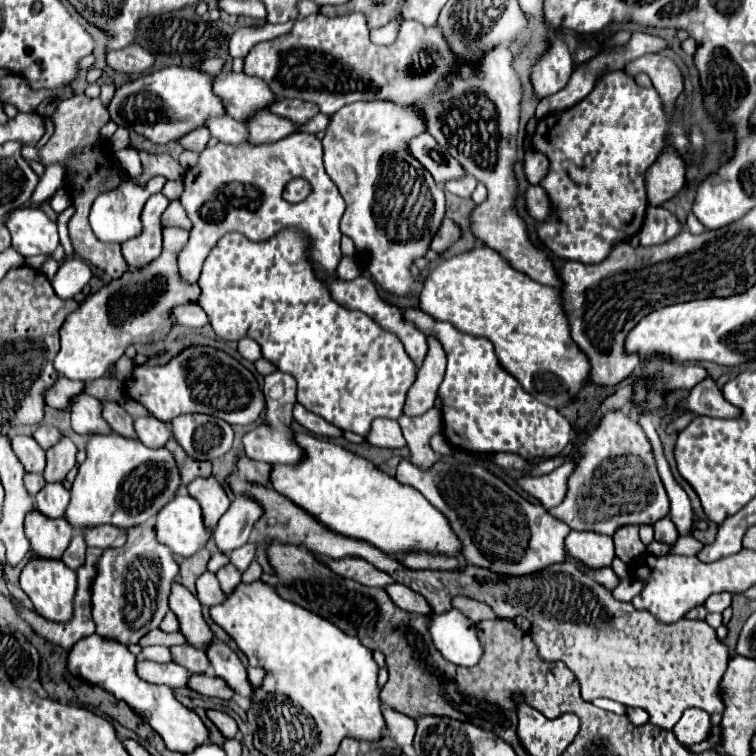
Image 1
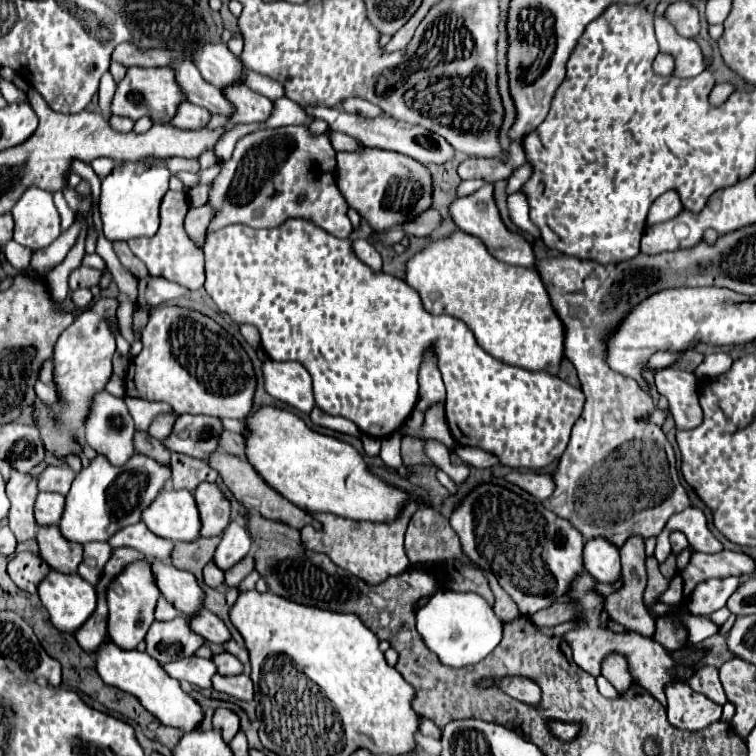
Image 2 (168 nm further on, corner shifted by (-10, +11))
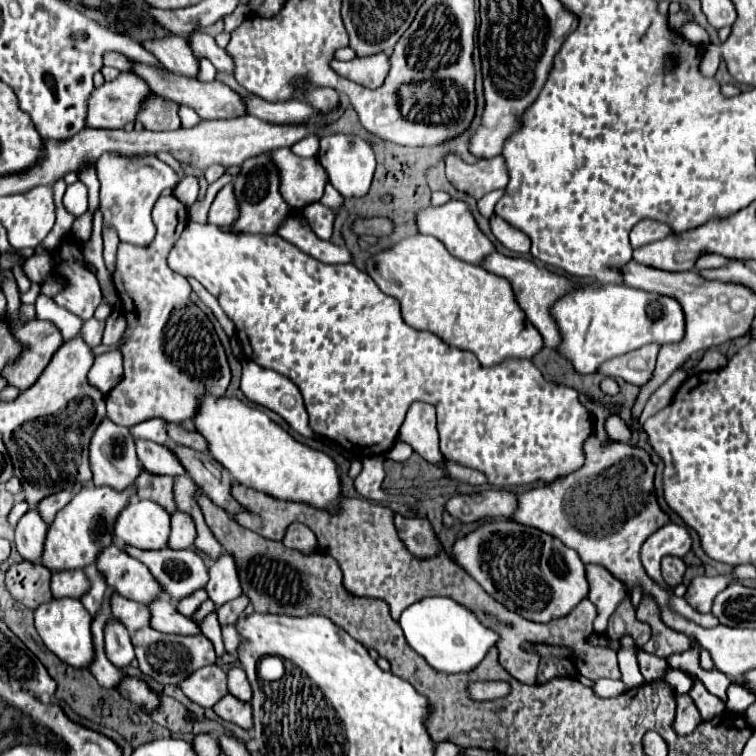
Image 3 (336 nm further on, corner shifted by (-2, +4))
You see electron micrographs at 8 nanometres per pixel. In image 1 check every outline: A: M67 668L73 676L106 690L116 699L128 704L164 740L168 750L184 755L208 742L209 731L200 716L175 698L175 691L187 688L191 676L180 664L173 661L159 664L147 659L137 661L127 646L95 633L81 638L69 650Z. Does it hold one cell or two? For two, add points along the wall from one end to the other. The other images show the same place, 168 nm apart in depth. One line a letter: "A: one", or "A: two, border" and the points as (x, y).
A: two, border (137, 661), (135, 671), (139, 677), (149, 683), (168, 685), (175, 690)

